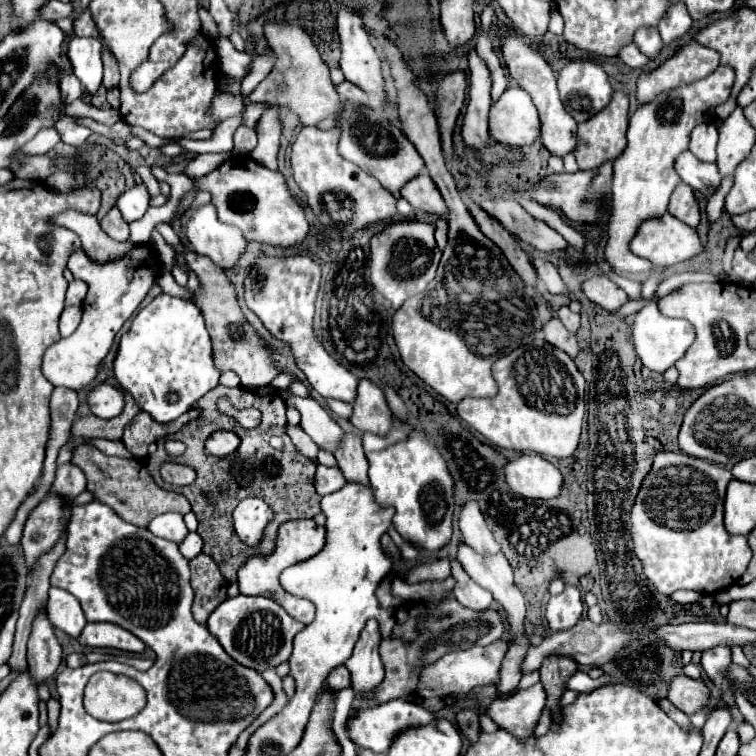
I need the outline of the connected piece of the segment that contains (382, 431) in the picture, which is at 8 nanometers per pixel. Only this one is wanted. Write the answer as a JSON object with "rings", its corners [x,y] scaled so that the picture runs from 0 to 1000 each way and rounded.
{"rings":[[[478,501],[472,515],[472,528],[467,533],[467,549],[462,554],[475,570],[496,573],[509,578],[522,562],[522,552],[512,536],[509,520],[491,504]]]}

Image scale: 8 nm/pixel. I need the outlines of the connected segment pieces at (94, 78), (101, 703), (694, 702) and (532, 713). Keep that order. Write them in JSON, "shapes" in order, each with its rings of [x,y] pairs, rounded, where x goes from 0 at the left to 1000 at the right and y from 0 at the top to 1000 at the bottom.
{"shapes":[[[[97,49],[91,57],[89,75],[94,81],[97,97],[104,102],[110,115],[118,123],[126,123],[134,115],[134,104],[136,104],[134,57],[126,52]]],[[[128,889],[112,909],[110,931],[120,948],[157,955],[181,946],[192,935],[192,911],[173,896]]],[[[896,893],[885,901],[882,911],[882,925],[901,938],[903,943],[919,943],[933,938],[933,930],[938,925],[938,911],[933,909],[930,901],[914,898],[909,893]]],[[[710,903],[700,911],[687,914],[671,927],[652,927],[647,933],[647,946],[663,964],[671,964],[692,978],[708,964],[713,946],[724,930],[721,925],[724,914],[718,911],[718,903]]]]}

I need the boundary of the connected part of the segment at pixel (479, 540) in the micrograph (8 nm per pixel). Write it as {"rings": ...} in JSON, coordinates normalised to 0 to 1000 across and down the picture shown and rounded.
{"rings":[[[618,663],[610,684],[607,684],[607,700],[612,705],[612,716],[623,721],[631,731],[639,734],[655,734],[663,731],[660,718],[652,713],[652,705],[642,694],[642,684],[634,676],[634,668],[628,663]]]}

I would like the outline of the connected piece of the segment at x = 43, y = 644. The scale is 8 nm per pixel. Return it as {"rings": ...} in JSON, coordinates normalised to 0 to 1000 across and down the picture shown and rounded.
{"rings":[[[54,811],[46,824],[36,851],[36,874],[38,874],[38,893],[46,906],[65,898],[81,877],[81,853],[70,840],[70,827],[65,824],[62,813]]]}

